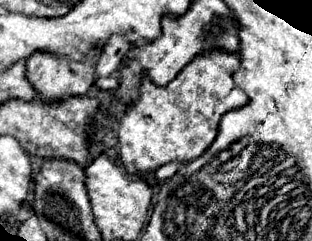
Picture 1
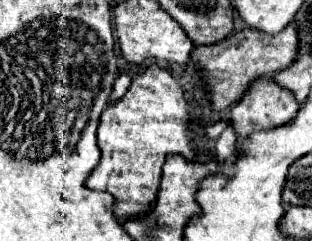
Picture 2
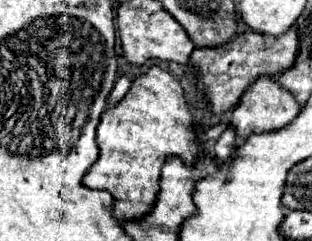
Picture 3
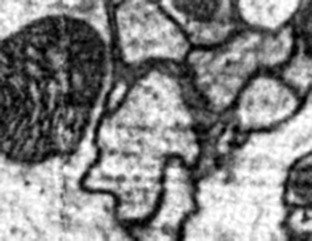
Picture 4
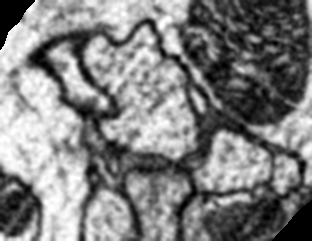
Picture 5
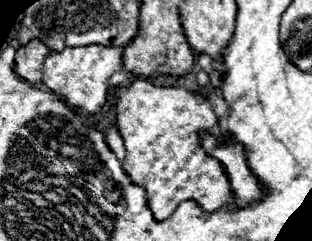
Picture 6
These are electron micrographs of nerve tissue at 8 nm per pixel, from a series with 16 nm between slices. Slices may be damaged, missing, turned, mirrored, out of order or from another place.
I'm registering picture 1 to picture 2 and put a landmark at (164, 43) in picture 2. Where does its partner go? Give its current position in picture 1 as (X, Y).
(110, 183)

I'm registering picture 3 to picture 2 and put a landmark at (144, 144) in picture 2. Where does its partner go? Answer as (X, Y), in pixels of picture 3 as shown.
(143, 144)

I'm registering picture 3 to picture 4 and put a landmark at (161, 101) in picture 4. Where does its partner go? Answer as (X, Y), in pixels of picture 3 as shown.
(162, 101)

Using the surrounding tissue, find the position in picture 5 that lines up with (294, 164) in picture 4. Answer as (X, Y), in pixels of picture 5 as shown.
(40, 206)

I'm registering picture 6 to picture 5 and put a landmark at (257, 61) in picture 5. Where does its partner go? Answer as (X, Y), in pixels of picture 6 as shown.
(52, 174)

